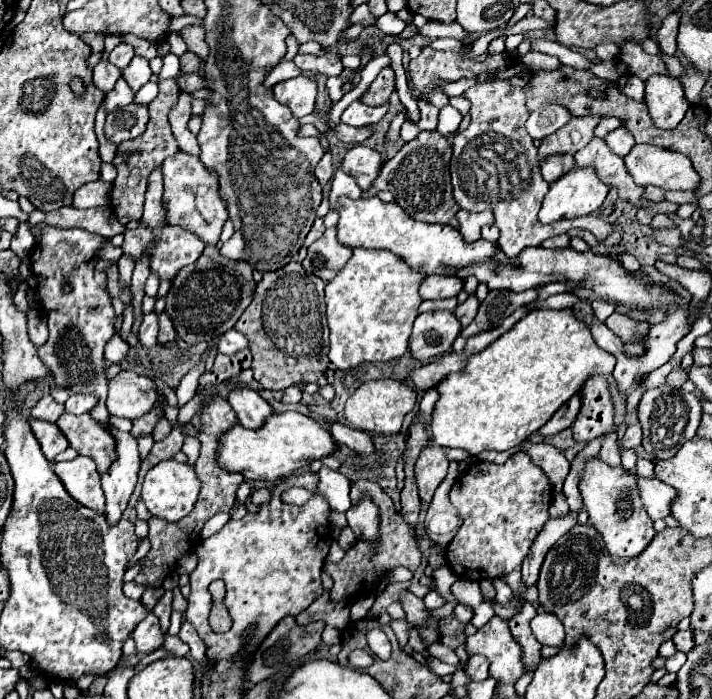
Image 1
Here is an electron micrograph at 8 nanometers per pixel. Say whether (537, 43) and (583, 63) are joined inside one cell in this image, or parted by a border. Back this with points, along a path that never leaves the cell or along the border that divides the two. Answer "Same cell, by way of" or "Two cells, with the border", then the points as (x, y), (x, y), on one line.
Same cell, by way of (560, 51)

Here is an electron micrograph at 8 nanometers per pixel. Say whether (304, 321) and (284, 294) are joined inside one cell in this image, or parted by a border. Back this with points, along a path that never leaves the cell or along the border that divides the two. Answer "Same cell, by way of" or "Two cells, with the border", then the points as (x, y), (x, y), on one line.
Same cell, by way of (298, 309)

